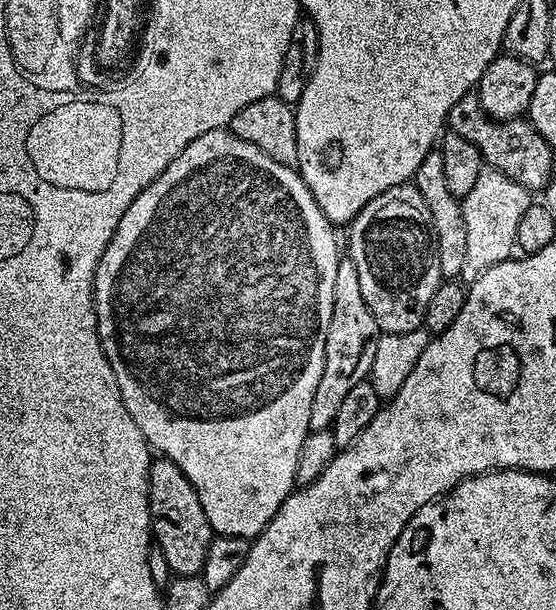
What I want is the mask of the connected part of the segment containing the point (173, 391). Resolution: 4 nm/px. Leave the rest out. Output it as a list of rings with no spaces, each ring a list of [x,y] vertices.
[[[228,128],[216,129],[187,143],[187,147],[171,159],[167,171],[135,195],[135,203],[123,211],[123,219],[119,219],[115,235],[111,235],[111,243],[107,243],[95,267],[93,310],[97,316],[97,334],[101,350],[111,363],[111,371],[115,371],[123,403],[127,411],[131,411],[135,427],[143,431],[150,446],[160,456],[173,461],[183,475],[187,475],[187,483],[195,487],[195,495],[199,495],[199,503],[203,506],[203,515],[207,515],[207,523],[214,534],[250,539],[259,536],[295,488],[299,447],[303,447],[303,439],[311,431],[311,398],[315,396],[315,387],[319,387],[319,379],[323,376],[323,351],[327,323],[331,323],[335,271],[339,271],[339,263],[343,259],[342,254],[337,254],[337,237],[333,232],[333,222],[323,215],[323,211],[319,211],[319,203],[315,203],[294,166],[275,163],[275,159],[263,155],[259,147],[247,143],[247,139],[239,139]]]

